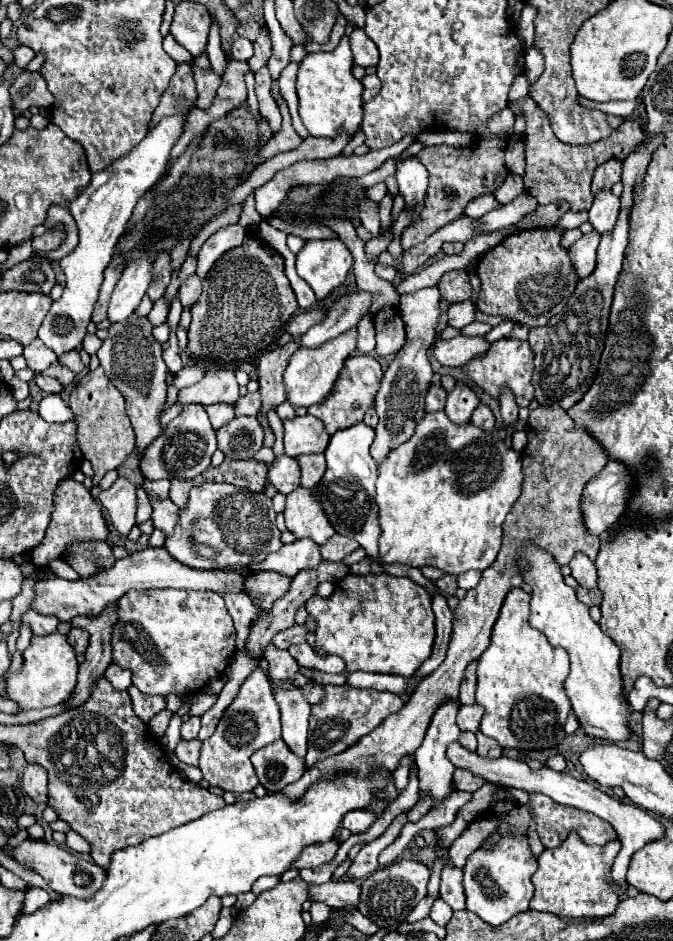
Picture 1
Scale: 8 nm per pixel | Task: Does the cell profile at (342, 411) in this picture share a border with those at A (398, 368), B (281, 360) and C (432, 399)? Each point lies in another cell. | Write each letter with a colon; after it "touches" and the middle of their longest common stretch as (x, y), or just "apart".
A: touches (378, 389)
B: apart
C: apart

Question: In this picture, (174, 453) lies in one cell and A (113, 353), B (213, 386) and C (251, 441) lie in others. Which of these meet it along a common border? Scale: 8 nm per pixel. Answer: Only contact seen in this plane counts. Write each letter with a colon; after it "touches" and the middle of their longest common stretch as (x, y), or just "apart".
A: touches (152, 441)
B: touches (195, 403)
C: touches (216, 439)

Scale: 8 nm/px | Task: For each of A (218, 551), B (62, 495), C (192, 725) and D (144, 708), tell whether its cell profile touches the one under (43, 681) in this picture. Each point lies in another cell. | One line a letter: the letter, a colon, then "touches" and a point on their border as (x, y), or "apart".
A: apart
B: apart
C: apart
D: apart

